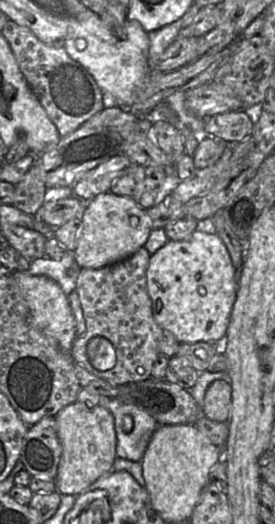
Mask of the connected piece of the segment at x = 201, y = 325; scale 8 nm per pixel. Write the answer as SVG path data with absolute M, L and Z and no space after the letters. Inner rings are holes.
M196 229L187 240L169 240L150 256L146 277L153 316L163 330L173 334L180 343L219 343L225 339L238 291L237 269L224 242L216 233Z

